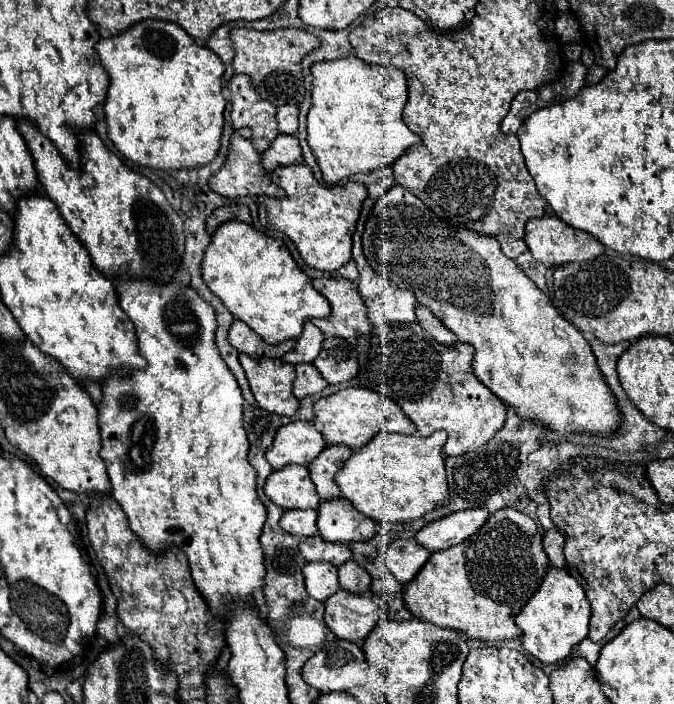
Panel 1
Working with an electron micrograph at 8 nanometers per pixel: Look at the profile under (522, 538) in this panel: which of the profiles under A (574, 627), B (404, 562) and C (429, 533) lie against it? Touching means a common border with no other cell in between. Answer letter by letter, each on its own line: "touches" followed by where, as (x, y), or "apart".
A: touches (527, 602)
B: touches (418, 571)
C: touches (463, 540)

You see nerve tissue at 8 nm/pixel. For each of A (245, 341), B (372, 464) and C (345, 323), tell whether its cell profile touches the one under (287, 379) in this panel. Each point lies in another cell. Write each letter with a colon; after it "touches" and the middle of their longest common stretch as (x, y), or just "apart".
A: touches (259, 359)
B: apart
C: apart

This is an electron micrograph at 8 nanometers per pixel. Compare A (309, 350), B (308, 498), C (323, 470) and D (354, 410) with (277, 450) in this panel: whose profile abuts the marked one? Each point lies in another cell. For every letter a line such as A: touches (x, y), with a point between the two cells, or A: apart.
A: apart
B: touches (291, 464)
C: touches (317, 456)
D: touches (320, 432)

